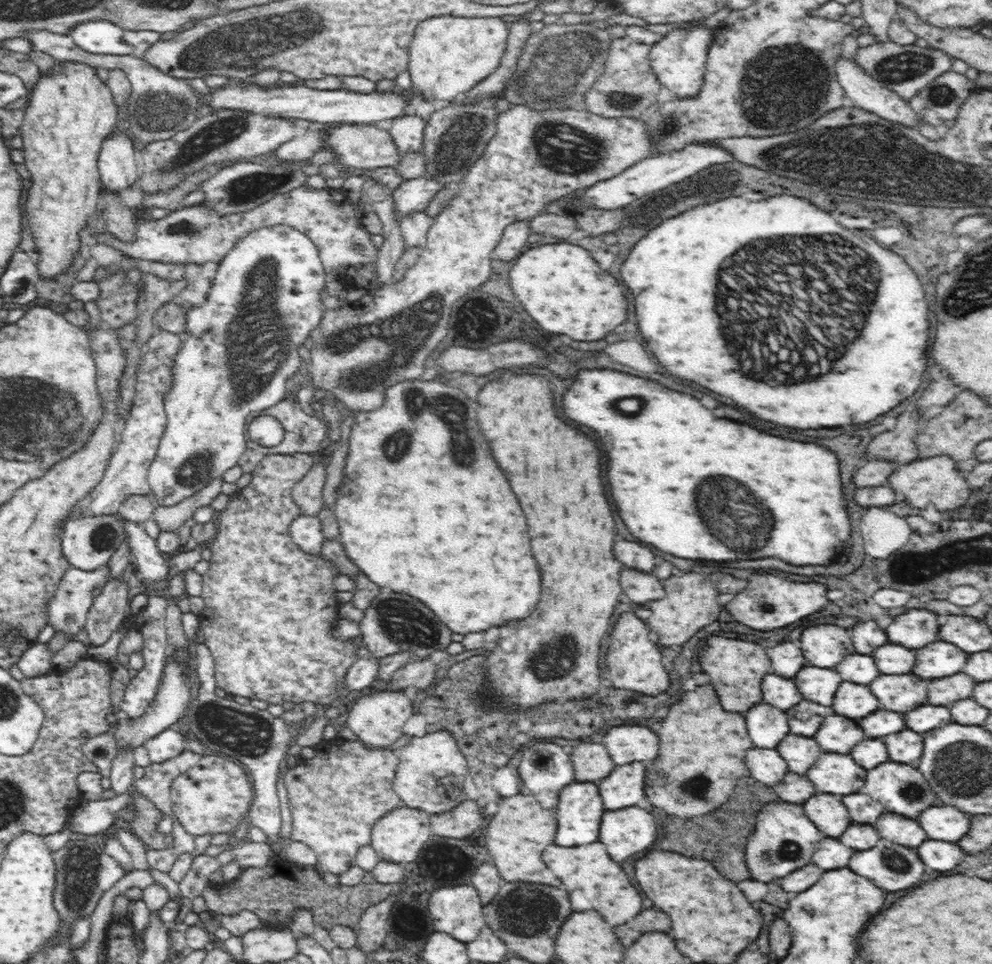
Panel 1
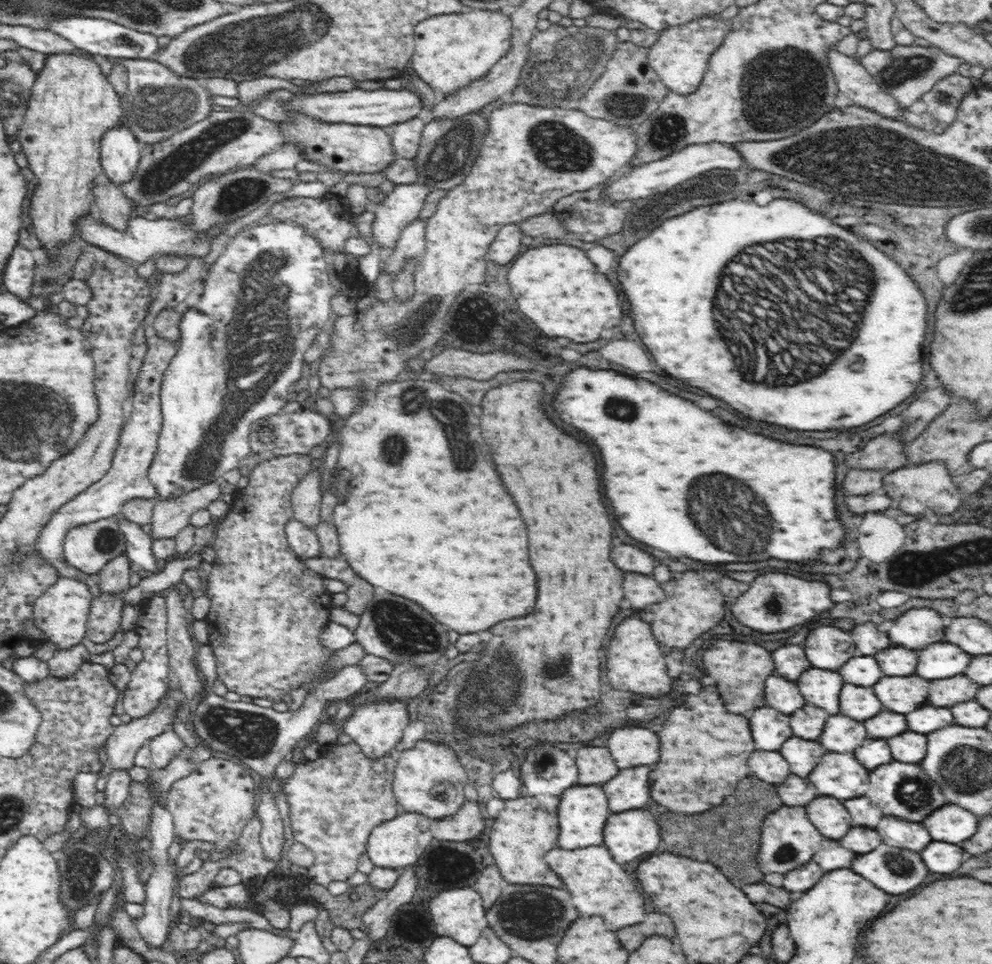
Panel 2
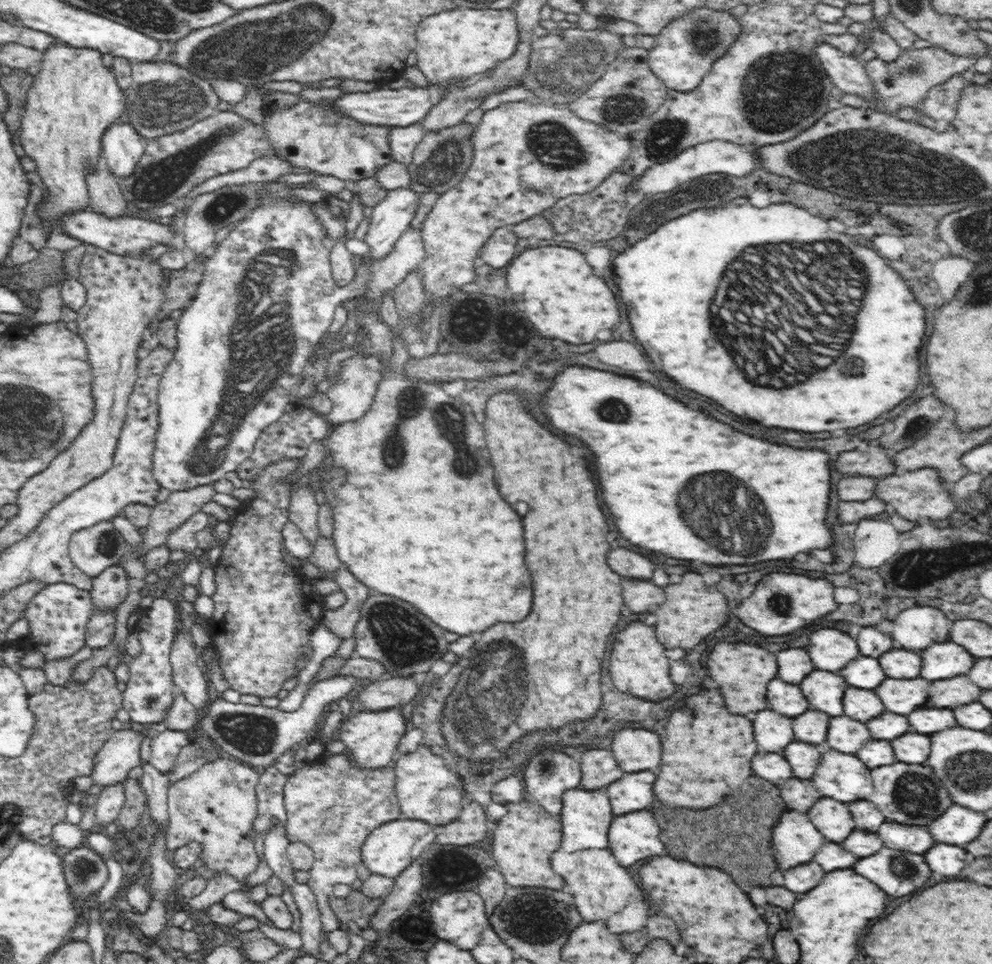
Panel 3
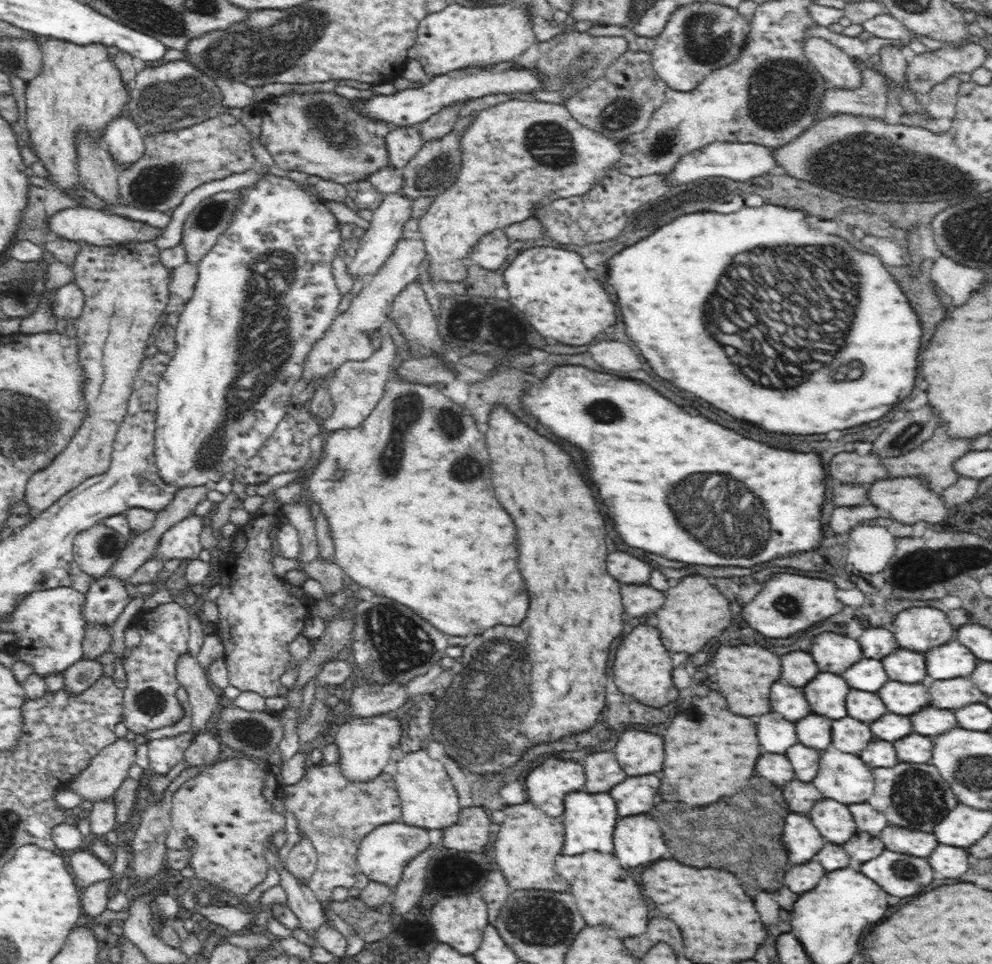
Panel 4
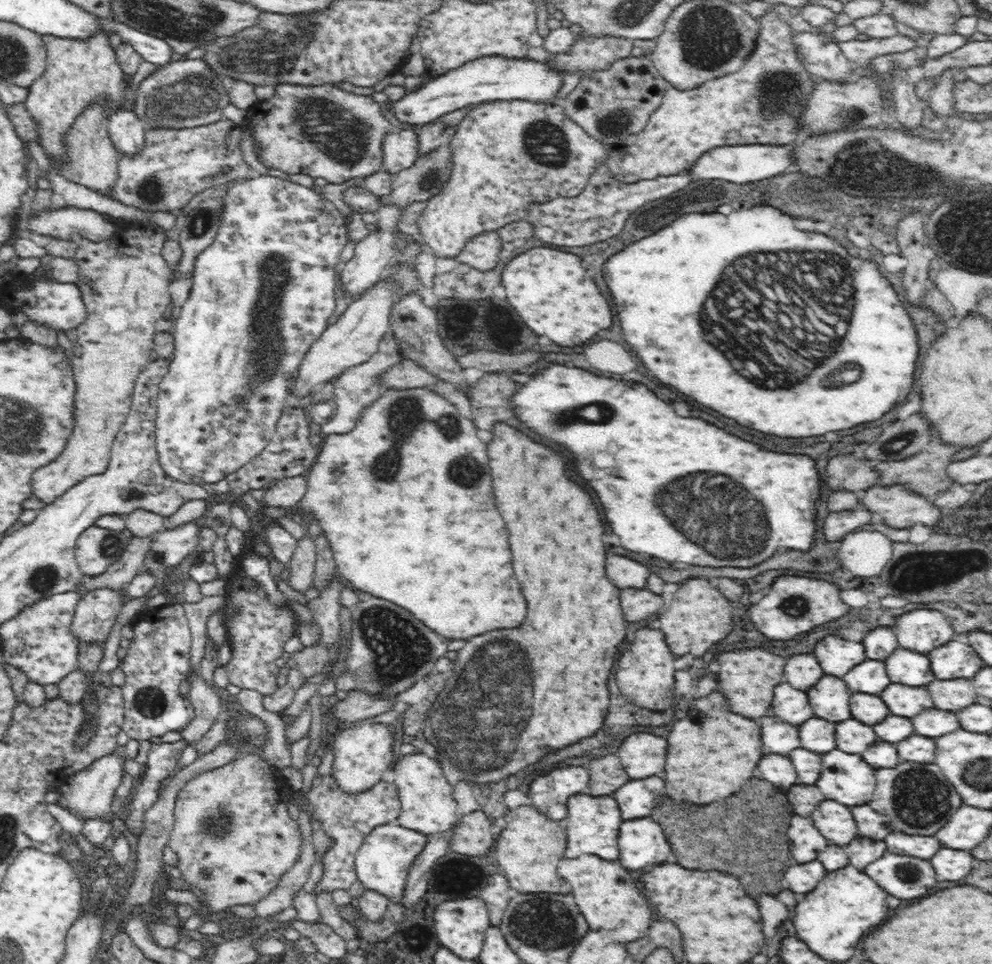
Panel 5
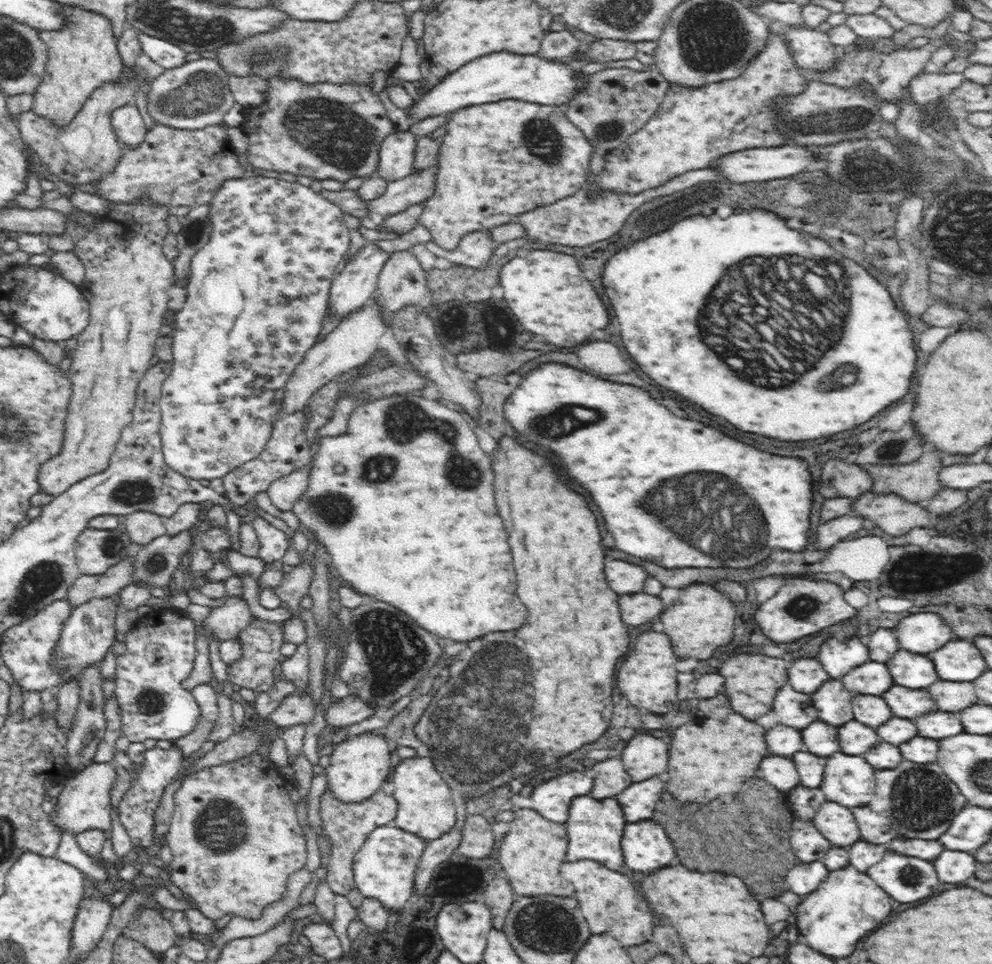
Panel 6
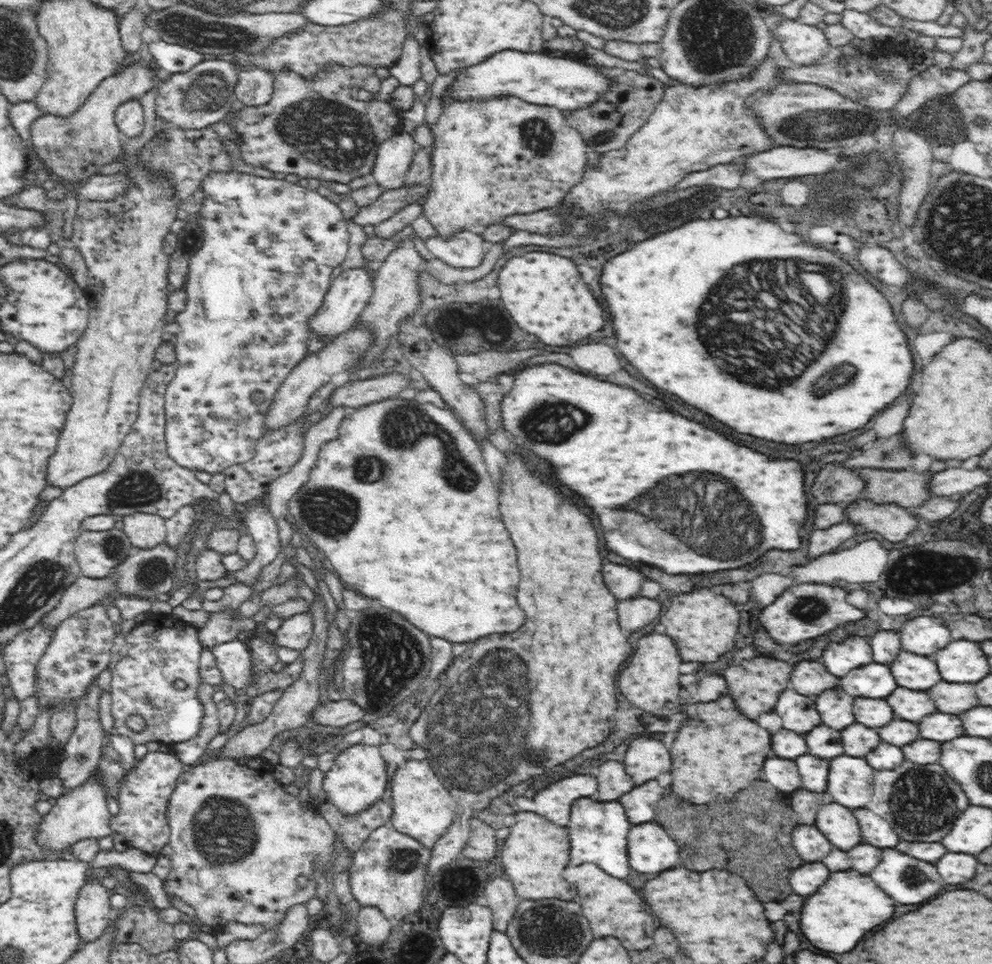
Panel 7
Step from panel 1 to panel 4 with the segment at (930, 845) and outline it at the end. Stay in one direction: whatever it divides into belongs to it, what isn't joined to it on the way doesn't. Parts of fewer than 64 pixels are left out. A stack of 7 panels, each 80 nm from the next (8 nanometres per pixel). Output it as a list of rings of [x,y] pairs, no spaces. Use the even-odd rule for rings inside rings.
[[[940,844],[926,858],[942,878],[960,878],[968,870],[968,854],[962,848]]]

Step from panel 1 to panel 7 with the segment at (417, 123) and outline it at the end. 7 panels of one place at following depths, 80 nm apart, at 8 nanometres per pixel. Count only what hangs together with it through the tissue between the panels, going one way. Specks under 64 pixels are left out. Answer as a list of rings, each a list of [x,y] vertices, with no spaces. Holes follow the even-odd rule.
[[[401,131],[395,137],[382,142],[371,172],[376,182],[385,189],[400,188],[404,185],[415,150],[414,137],[406,131]]]

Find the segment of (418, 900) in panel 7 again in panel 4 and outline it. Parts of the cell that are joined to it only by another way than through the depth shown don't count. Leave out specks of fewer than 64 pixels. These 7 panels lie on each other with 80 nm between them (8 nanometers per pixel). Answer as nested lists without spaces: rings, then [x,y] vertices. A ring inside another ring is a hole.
[[[403,821],[390,822],[372,830],[360,843],[357,850],[358,871],[369,881],[381,882],[385,886],[396,886],[403,878],[403,870],[407,864],[424,852],[430,844],[430,834],[427,829],[412,827]]]

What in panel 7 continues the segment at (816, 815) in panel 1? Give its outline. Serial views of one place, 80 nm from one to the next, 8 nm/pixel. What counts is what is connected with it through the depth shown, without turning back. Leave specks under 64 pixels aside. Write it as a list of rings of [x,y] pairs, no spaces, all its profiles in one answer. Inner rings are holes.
[[[827,800],[819,806],[814,826],[830,841],[834,848],[850,850],[860,844],[860,828],[853,810],[836,801]]]

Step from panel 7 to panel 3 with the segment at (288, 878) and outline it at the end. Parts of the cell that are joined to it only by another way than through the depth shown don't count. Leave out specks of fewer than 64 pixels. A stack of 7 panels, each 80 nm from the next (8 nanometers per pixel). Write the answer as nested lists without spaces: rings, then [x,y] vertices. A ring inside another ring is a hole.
[[[222,758],[209,761],[191,776],[172,783],[167,793],[170,815],[167,848],[176,851],[190,842],[198,842],[204,849],[200,857],[212,872],[232,874],[242,882],[258,866],[259,843],[252,829],[258,809],[257,785],[258,772],[240,761],[224,762]]]

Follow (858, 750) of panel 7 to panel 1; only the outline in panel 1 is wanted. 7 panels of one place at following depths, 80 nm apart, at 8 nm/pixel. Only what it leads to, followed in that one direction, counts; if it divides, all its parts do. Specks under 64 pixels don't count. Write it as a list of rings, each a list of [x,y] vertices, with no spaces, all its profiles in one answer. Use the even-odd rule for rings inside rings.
[[[834,713],[824,719],[823,725],[816,730],[815,741],[826,753],[848,754],[853,746],[864,740],[864,731],[857,720],[846,718]]]

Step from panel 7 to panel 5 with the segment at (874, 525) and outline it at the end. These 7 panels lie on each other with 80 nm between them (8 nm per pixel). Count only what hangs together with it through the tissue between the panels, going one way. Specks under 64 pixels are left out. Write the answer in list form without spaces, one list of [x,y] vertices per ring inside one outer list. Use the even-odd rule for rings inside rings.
[[[877,483],[861,492],[861,497],[869,512],[882,514],[884,522],[892,528],[910,528],[918,522],[932,526],[940,522],[940,508],[933,498],[909,492],[905,485]]]

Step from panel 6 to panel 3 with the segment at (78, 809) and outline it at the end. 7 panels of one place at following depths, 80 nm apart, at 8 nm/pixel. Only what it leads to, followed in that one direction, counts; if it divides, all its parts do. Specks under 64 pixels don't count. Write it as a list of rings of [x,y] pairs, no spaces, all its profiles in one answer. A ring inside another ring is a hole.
[[[144,725],[140,730],[132,728],[115,731],[94,757],[92,781],[106,787],[128,778],[131,768],[140,763],[140,744],[145,736],[153,736],[159,725]]]

